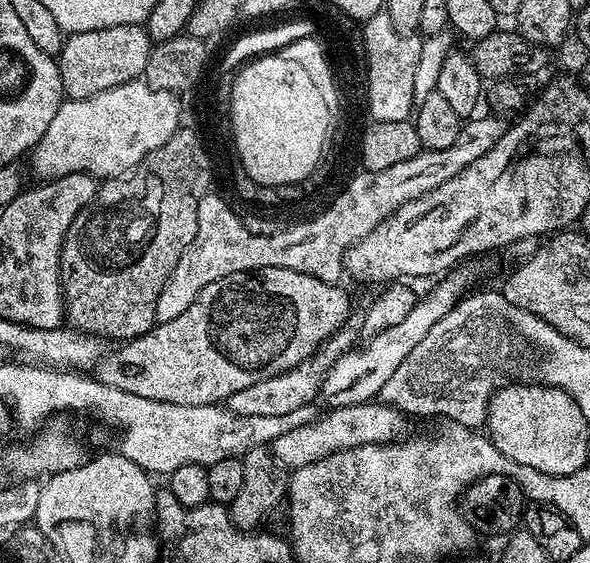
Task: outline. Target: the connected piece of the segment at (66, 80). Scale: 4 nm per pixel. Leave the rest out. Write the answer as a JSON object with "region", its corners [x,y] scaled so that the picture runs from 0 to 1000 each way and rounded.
{"region":[[[203,43],[112,62],[103,98],[95,101],[112,172],[120,178],[154,174],[175,167],[175,160],[241,140],[254,83],[254,67],[236,43]]]}

